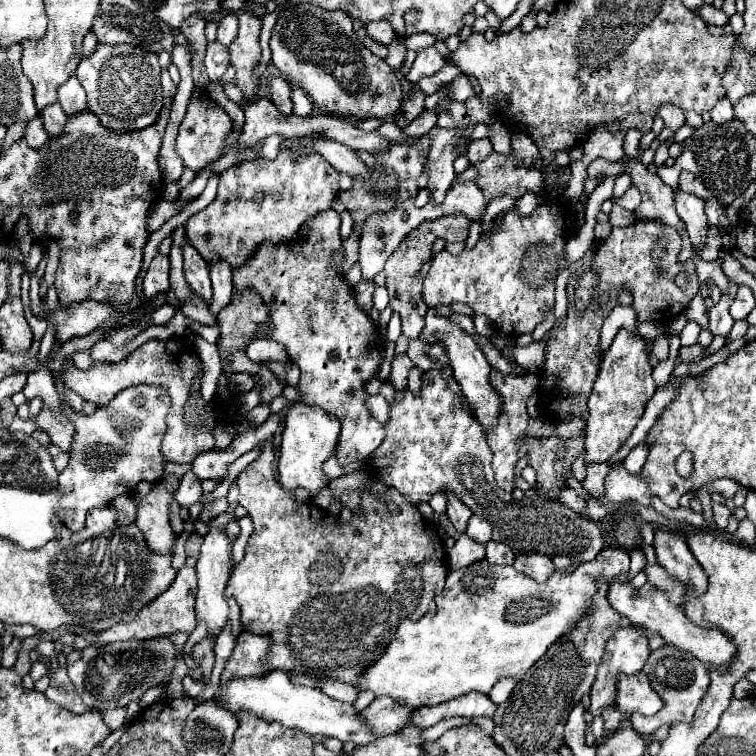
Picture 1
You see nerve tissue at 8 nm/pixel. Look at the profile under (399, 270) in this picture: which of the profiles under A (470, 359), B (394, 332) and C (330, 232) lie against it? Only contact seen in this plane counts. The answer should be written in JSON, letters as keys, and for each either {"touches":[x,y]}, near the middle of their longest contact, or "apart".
{"A":{"touches":[423,322]},"B":{"touches":[400,320]},"C":"apart"}

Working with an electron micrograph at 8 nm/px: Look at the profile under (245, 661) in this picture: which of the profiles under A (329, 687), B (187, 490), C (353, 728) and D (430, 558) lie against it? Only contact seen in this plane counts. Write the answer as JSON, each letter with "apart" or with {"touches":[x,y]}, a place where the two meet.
{"A":"apart","B":"apart","C":{"touches":[243,677]},"D":{"touches":[268,640]}}

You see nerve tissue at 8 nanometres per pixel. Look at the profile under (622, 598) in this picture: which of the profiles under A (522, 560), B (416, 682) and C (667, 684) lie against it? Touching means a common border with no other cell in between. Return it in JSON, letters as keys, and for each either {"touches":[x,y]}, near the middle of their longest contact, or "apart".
{"A":"apart","B":{"touches":[619,579]},"C":{"touches":[685,652]}}

